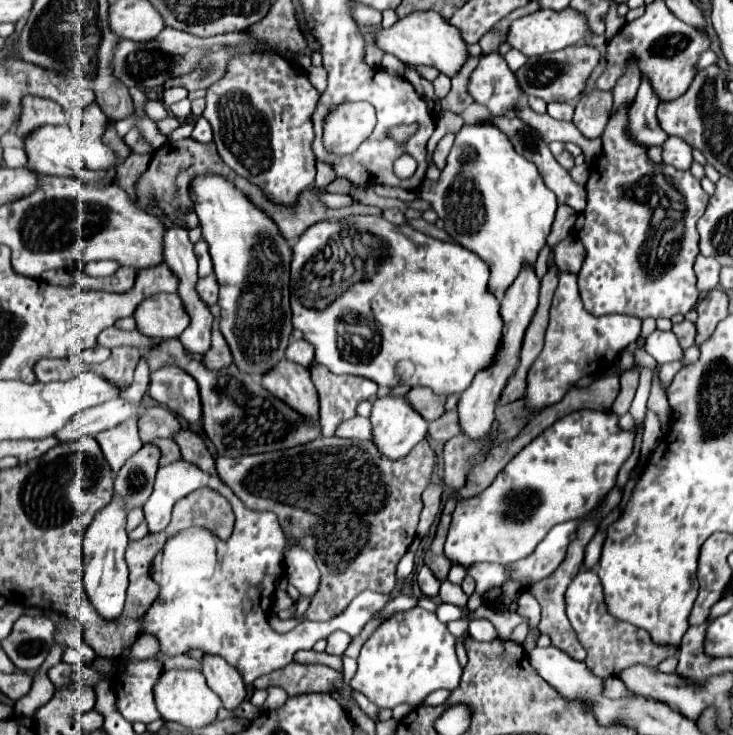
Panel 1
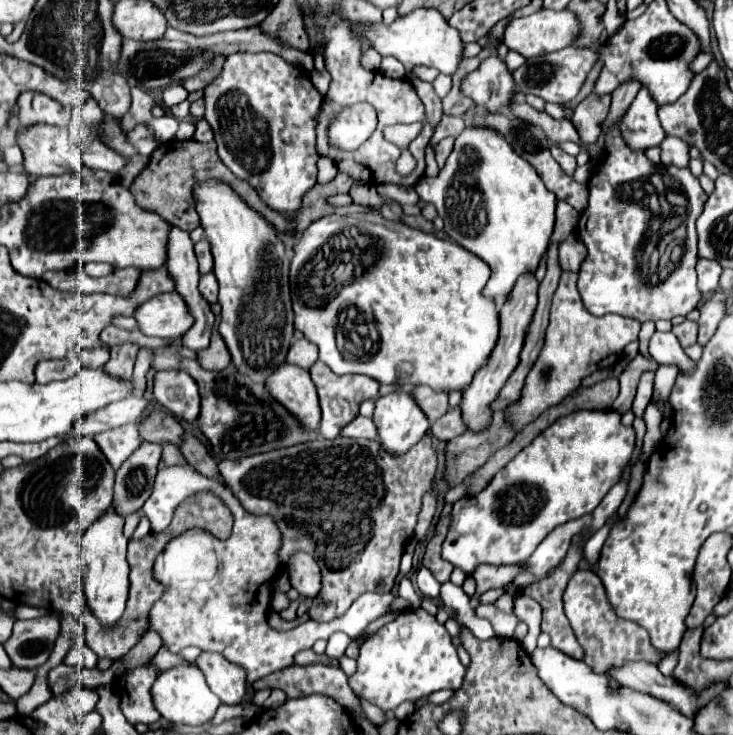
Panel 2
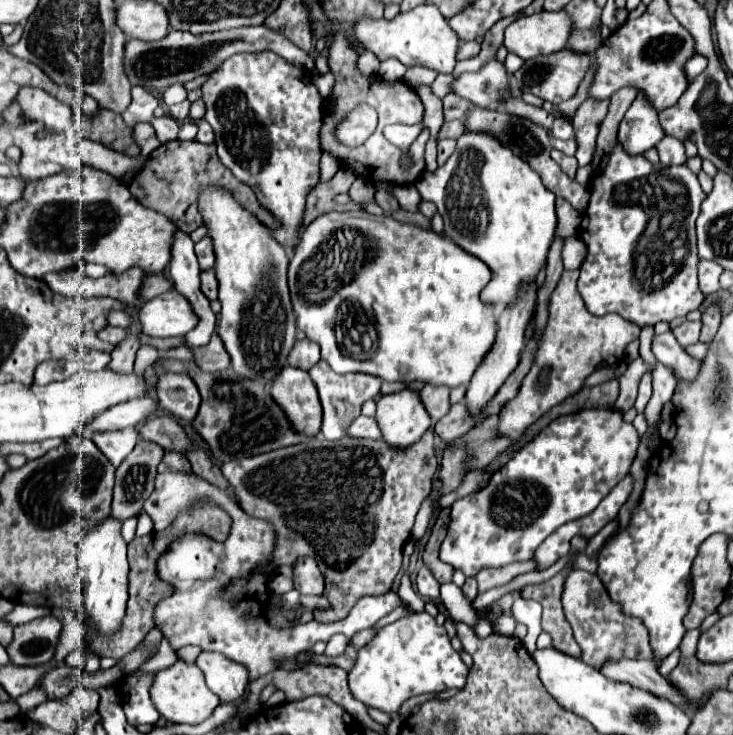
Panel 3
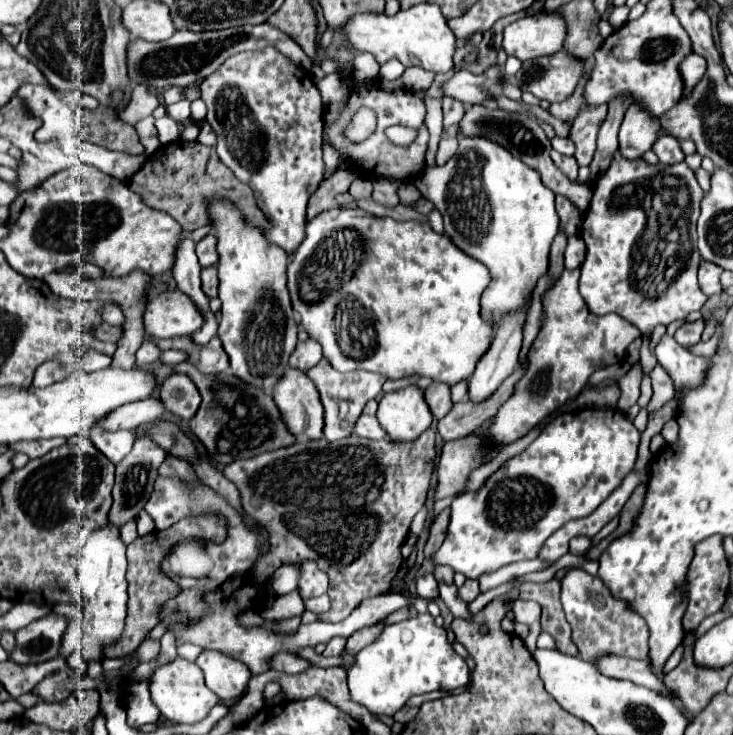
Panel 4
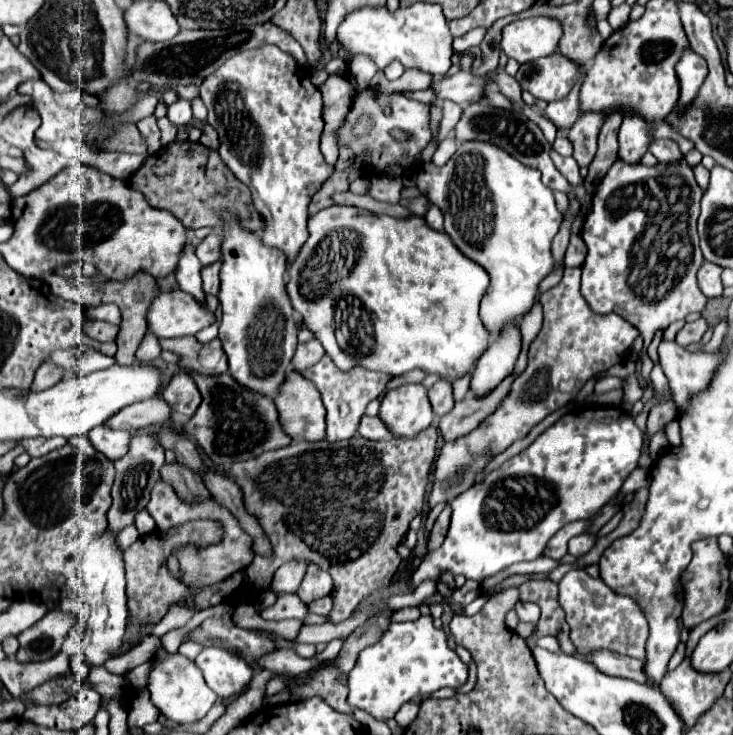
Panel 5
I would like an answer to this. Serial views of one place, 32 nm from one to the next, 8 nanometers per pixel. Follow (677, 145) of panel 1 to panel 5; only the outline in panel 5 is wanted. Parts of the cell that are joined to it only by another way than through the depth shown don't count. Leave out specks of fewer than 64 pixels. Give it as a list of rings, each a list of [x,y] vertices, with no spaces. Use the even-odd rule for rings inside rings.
[[[662,138],[662,140],[654,140],[650,144],[650,152],[658,158],[658,162],[662,164],[672,164],[674,160],[682,160],[682,152],[678,148],[678,144],[674,140],[668,140],[668,138]]]

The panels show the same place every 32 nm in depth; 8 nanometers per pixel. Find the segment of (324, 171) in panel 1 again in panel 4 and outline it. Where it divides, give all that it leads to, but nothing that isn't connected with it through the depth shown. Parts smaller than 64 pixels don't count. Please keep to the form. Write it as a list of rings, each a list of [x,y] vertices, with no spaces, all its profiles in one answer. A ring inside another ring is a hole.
[[[324,144],[322,150],[324,150],[324,180],[326,180],[326,178],[330,178],[330,176],[338,170],[340,156],[338,156],[338,152],[334,152],[334,148],[328,146],[328,144]]]

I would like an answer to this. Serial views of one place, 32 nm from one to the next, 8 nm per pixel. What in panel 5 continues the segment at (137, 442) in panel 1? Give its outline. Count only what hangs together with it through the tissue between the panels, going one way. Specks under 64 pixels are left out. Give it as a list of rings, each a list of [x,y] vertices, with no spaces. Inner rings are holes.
[[[96,426],[90,432],[90,442],[94,444],[96,450],[104,452],[104,456],[108,456],[110,460],[120,460],[130,446],[132,434],[124,432],[124,430],[108,430],[106,426]]]

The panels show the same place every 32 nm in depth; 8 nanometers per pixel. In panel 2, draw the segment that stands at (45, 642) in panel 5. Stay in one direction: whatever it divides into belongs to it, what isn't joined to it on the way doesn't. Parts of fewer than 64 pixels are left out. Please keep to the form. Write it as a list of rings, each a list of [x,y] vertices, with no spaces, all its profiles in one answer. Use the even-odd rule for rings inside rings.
[[[54,616],[16,620],[12,636],[4,642],[4,650],[16,668],[36,670],[48,660],[58,634],[60,622]]]

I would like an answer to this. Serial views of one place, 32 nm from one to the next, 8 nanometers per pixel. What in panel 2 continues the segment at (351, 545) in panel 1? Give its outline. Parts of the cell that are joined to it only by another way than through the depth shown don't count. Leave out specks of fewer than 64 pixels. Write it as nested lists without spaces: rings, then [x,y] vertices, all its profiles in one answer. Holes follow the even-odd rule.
[[[430,434],[424,440],[420,440],[416,446],[412,446],[408,454],[398,456],[398,458],[388,456],[380,448],[380,444],[376,444],[376,440],[352,440],[352,438],[340,436],[340,438],[334,438],[334,440],[316,438],[312,442],[304,442],[304,444],[298,444],[298,446],[272,450],[272,452],[256,454],[256,456],[246,456],[246,458],[238,458],[238,460],[220,460],[218,470],[220,470],[220,476],[226,482],[226,486],[244,504],[244,508],[248,508],[248,512],[260,512],[260,514],[276,516],[276,524],[282,532],[284,542],[298,542],[298,550],[304,550],[304,552],[308,552],[316,558],[320,572],[322,572],[322,588],[320,588],[320,594],[314,598],[314,604],[308,608],[308,616],[310,616],[310,620],[328,622],[332,618],[342,616],[362,592],[390,592],[394,588],[400,558],[404,554],[406,544],[414,538],[414,526],[416,526],[416,520],[418,520],[418,512],[422,508],[422,496],[424,496],[426,490],[430,490],[430,484],[432,484],[432,478],[434,478],[434,472],[436,472],[436,454],[432,450]]]

